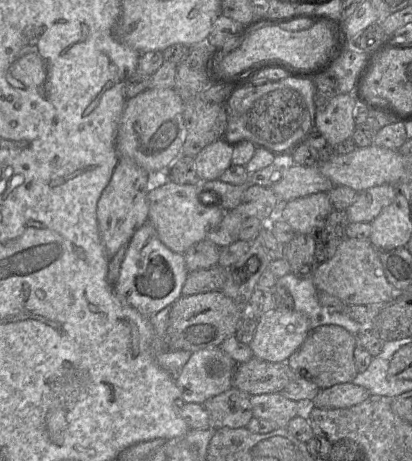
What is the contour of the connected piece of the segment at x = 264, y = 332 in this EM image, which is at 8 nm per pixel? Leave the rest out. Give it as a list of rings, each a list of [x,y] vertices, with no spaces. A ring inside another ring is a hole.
[[[274,308],[257,319],[253,339],[248,344],[253,356],[271,363],[286,363],[310,332],[308,317],[295,309]]]

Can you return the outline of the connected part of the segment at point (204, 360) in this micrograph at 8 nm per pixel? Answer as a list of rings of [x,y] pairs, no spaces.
[[[219,346],[192,352],[179,373],[174,375],[176,384],[181,392],[181,403],[194,402],[203,404],[209,398],[231,388],[237,365]]]

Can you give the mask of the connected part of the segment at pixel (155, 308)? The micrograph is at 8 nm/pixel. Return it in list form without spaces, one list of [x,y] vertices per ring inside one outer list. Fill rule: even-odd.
[[[146,221],[128,243],[119,277],[114,284],[114,292],[124,304],[151,318],[182,296],[182,287],[188,272],[184,255],[165,246],[153,225]]]

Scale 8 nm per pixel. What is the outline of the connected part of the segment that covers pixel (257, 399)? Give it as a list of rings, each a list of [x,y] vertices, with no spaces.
[[[282,393],[251,395],[250,402],[254,417],[273,422],[279,428],[285,428],[290,420],[307,407],[288,399]]]

